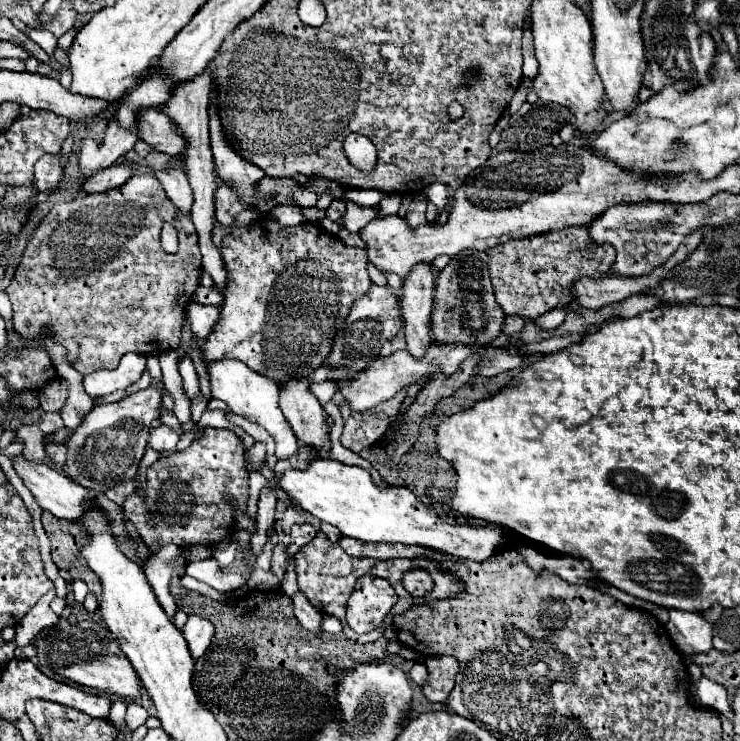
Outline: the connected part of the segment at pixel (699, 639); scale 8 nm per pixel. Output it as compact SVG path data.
M669 610L667 632L685 654L701 654L713 648L713 626L697 612Z

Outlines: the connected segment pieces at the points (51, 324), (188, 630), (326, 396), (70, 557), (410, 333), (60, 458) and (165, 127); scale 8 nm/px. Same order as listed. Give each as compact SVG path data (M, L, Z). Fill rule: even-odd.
M145 172L135 174L117 190L105 194L83 194L71 202L57 204L35 230L15 270L7 296L13 304L15 332L27 340L43 336L43 328L53 330L53 340L69 350L69 362L83 376L97 370L113 370L123 354L141 352L161 356L181 342L185 310L199 286L201 254L191 218L181 214L167 198L161 182ZM169 222L179 232L179 252L167 254L159 244L163 224Z
M189 616L187 626L183 628L183 636L187 640L189 652L193 658L201 658L205 654L205 650L211 644L213 638L213 624L205 618L197 618L197 616Z
M325 380L323 384L311 384L311 392L319 398L319 402L329 402L337 388L339 386L335 382L329 382L329 380Z
M43 512L41 522L51 540L51 554L57 568L67 570L67 574L73 580L83 580L89 586L89 592L97 594L97 602L101 602L101 582L97 580L97 574L89 570L79 550L87 540L87 534L83 532L83 528L69 526L69 522L61 522L53 518L53 514L49 512Z
M421 262L411 268L411 272L403 280L403 296L401 296L401 318L407 338L407 350L421 358L421 354L429 348L429 320L433 306L433 272L427 262Z
M47 444L47 452L53 456L53 462L57 462L61 468L65 468L65 458L67 458L67 450L65 444Z
M157 108L137 112L137 134L145 144L163 154L177 156L185 148L185 140L181 138L181 134Z

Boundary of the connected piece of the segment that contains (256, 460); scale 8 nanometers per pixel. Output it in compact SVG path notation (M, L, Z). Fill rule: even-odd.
M255 442L255 444L245 452L245 456L249 458L253 470L261 470L261 466L263 466L263 462L265 462L265 444L263 444L263 442Z

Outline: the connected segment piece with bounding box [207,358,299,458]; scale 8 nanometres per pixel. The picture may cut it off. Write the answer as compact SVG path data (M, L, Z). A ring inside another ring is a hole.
M221 358L221 360L209 362L207 374L209 374L209 382L211 382L211 398L223 400L233 414L243 416L249 422L255 422L255 424L263 426L269 434L273 434L273 438L277 442L277 450L275 450L277 458L289 458L297 452L299 442L297 442L295 434L291 432L289 422L285 420L285 416L281 414L281 410L277 406L277 396L279 396L277 382L249 370L247 364L243 364L241 360L233 360L233 358L231 360Z

